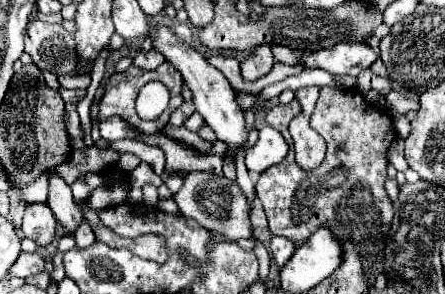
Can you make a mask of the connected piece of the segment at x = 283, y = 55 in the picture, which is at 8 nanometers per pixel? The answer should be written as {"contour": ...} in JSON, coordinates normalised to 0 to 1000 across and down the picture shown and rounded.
{"contour":[[[609,153],[609,167],[622,207],[649,214],[649,221],[658,221],[667,201],[681,194],[676,173],[658,173],[658,167],[645,167],[645,160],[636,160],[636,153]]]}

